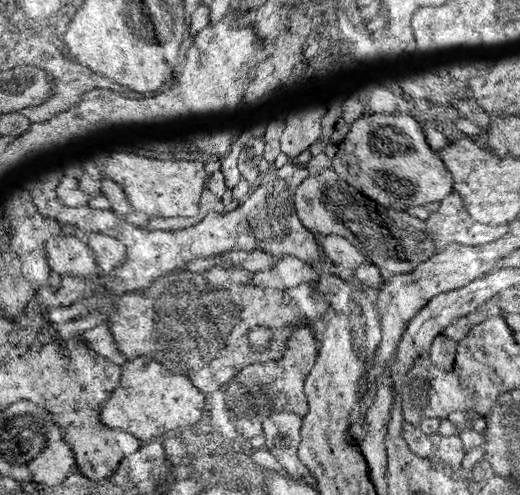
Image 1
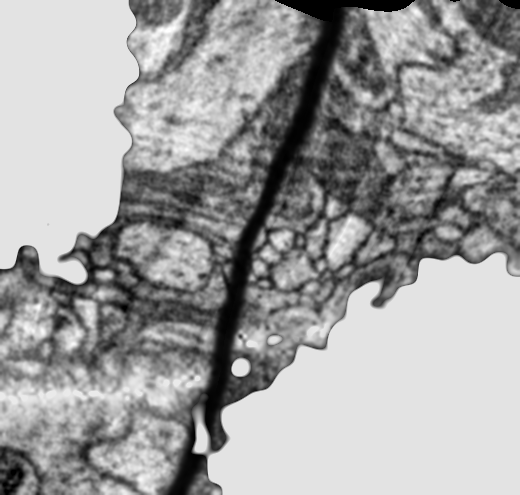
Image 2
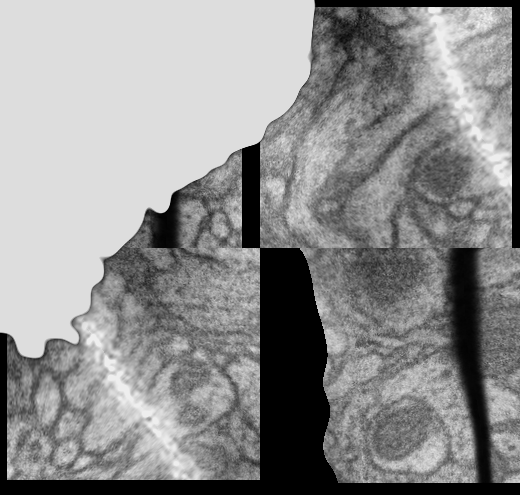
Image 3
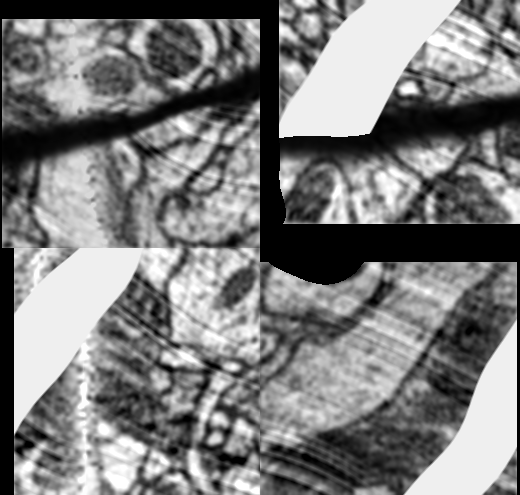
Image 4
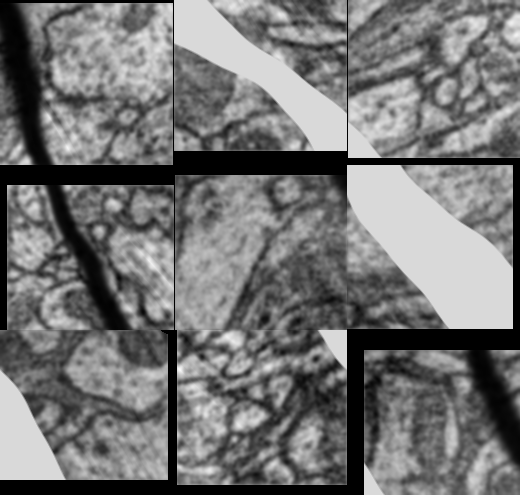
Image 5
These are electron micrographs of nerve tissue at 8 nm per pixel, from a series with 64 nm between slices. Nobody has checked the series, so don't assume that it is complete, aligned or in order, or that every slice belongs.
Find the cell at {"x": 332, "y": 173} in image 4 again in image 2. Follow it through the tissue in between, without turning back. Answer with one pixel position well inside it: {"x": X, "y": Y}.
{"x": 2, "y": 483}

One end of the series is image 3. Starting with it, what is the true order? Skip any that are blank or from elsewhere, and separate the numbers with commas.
3, 1, 5, 2, 4

